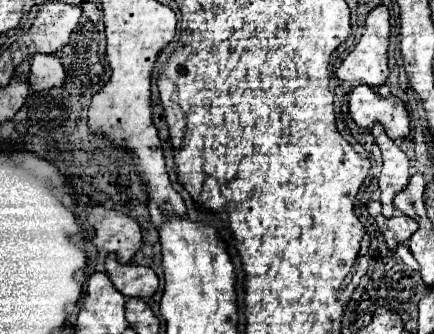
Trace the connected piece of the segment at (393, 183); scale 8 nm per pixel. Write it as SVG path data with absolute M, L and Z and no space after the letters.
M376 124L372 128L372 136L382 152L382 162L384 162L380 178L378 178L382 216L392 218L392 214L394 214L392 200L396 194L400 194L408 186L408 180L410 180L408 156L394 144L394 140L390 140L386 136L386 132L384 132L384 128L380 128L380 124Z

